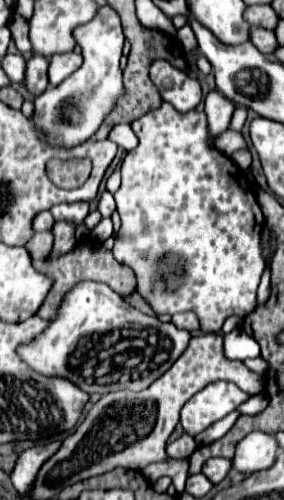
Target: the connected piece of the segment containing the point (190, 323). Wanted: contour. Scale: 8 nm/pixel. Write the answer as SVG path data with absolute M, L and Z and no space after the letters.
M190 311L174 315L172 321L174 321L176 327L186 329L186 331L192 331L192 333L198 333L198 329L200 329L200 321L198 321L198 317L196 317L194 313L190 313Z

